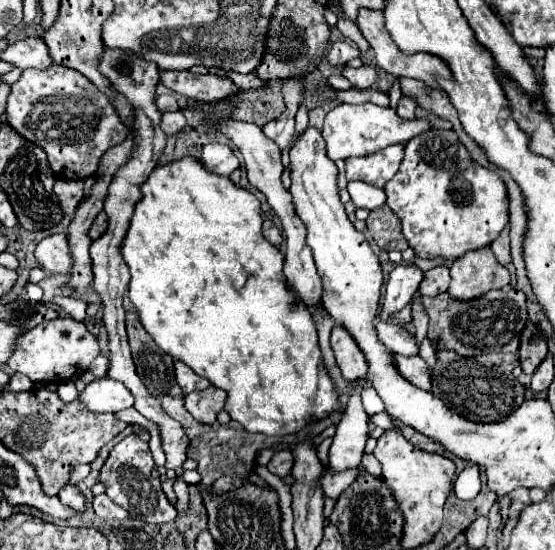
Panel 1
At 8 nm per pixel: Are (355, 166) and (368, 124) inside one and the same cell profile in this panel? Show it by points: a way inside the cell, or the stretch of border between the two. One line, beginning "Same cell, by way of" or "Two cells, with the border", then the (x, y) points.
Two cells, with the border (345, 160), (350, 157), (373, 155), (390, 145), (405, 144)

